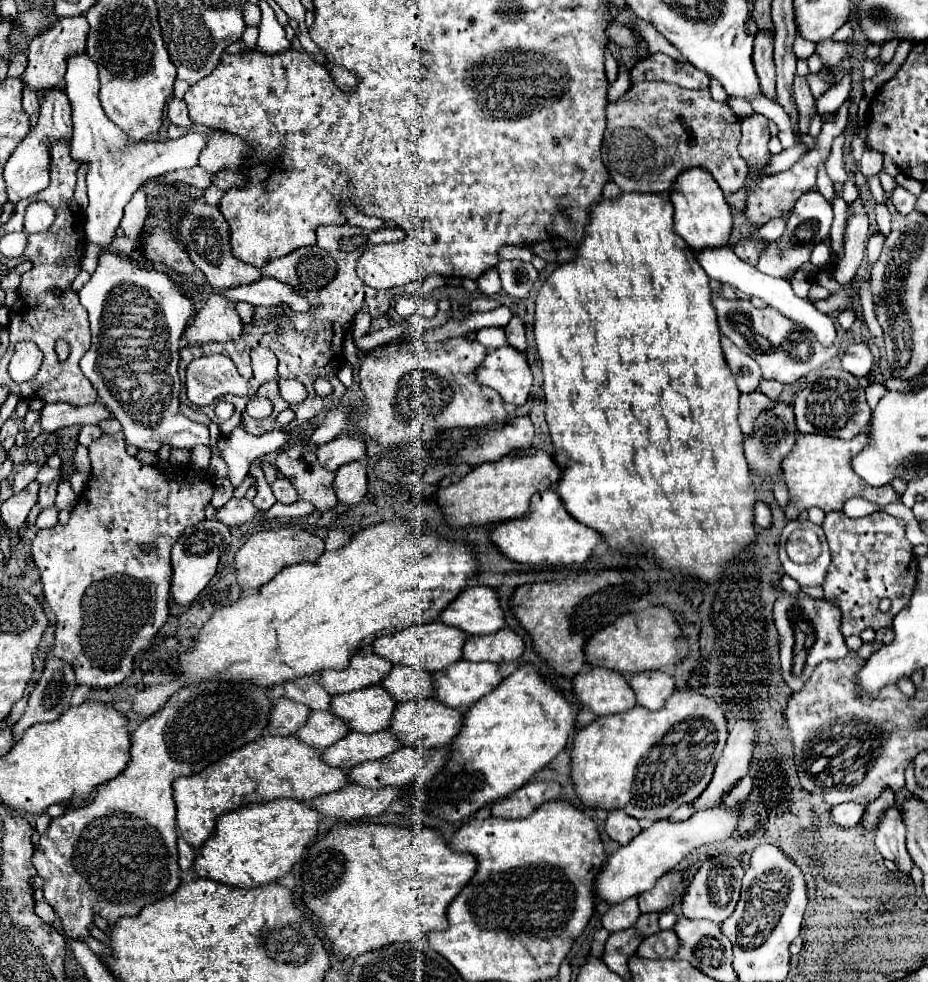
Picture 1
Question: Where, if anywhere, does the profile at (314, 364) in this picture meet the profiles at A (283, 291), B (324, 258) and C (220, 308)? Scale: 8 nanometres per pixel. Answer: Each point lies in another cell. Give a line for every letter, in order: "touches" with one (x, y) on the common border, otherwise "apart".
A: touches (290, 305)
B: touches (335, 274)
C: touches (216, 342)

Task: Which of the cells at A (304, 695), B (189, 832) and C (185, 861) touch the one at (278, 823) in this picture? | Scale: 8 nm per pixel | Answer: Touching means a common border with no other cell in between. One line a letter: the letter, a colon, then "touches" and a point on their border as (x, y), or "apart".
A: apart
B: touches (246, 805)
C: touches (193, 860)

